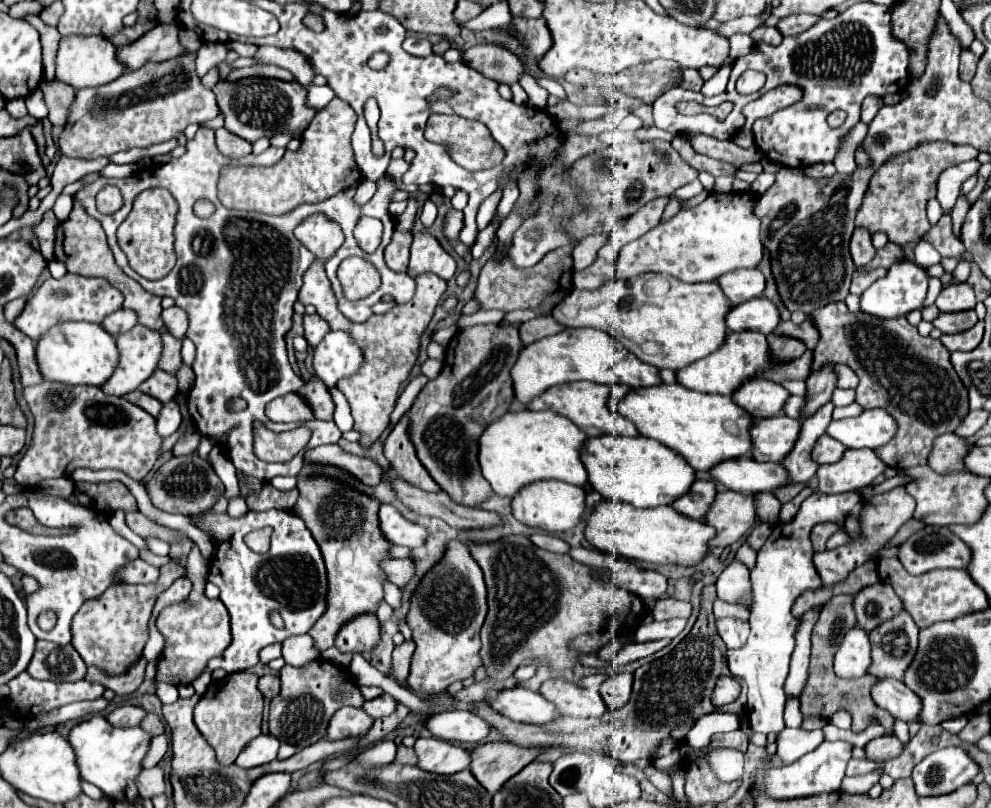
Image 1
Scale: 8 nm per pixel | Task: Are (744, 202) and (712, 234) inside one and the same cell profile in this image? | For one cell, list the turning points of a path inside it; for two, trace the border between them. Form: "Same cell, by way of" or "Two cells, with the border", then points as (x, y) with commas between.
Same cell, by way of (713, 235)

